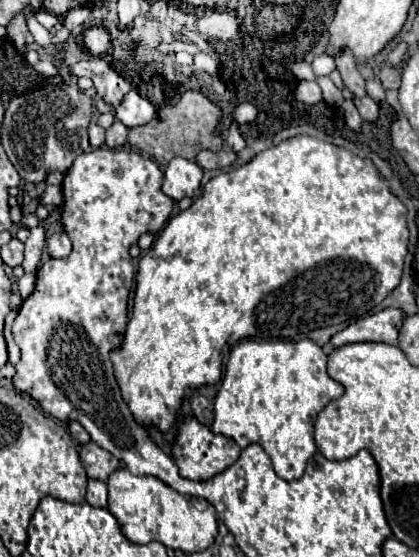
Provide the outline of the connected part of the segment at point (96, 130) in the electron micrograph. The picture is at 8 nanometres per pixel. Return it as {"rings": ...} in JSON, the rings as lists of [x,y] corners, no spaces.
{"rings":[[[91,124],[89,126],[89,140],[91,140],[91,148],[103,146],[103,142],[105,142],[105,130],[101,126],[97,126],[97,124]]]}

